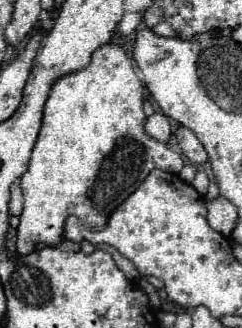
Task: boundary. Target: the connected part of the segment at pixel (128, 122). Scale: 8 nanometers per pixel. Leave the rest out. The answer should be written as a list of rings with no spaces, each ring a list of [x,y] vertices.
[[[113,43],[99,47],[93,53],[89,67],[81,71],[71,71],[61,75],[47,99],[43,125],[33,147],[33,155],[27,171],[21,175],[21,189],[25,199],[25,209],[20,215],[17,227],[16,252],[27,255],[35,251],[37,243],[57,245],[63,237],[63,223],[69,215],[75,215],[79,223],[87,229],[101,229],[107,217],[143,183],[151,169],[163,169],[169,173],[179,173],[183,169],[183,159],[179,153],[169,149],[167,143],[157,141],[145,133],[147,115],[143,111],[143,83],[137,77],[133,59]]]

